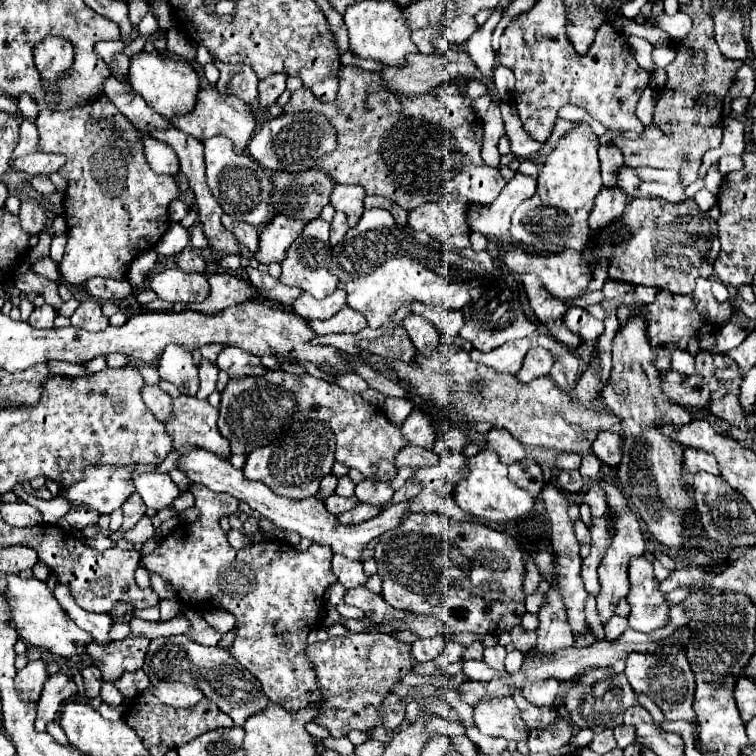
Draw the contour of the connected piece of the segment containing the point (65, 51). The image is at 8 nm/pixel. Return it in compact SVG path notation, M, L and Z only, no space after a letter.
M48 36L34 48L34 62L40 72L44 90L48 94L58 94L60 78L68 70L72 70L72 64L74 64L72 44L64 38Z

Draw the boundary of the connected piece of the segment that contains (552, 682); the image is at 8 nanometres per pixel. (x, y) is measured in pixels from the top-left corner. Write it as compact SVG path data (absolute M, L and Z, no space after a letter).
M549 678L549 682L542 684L541 688L535 688L538 687L535 684L533 686L526 686L526 688L522 689L522 694L532 704L551 706L558 697L560 685L561 682L558 679Z

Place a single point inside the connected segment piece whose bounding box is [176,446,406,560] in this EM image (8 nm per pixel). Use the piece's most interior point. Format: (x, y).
(308, 517)

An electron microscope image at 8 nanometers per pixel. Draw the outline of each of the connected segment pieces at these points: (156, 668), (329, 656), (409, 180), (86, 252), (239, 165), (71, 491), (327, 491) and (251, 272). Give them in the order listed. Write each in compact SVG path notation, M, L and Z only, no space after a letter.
M186 634L150 640L142 670L152 684L160 684L166 680L196 684L206 696L212 698L212 702L222 712L226 712L234 720L236 726L242 726L250 714L264 710L268 704L268 698L262 694L260 682L246 668L242 668L232 654L228 654L228 648L200 646L198 642L192 642Z
M364 632L346 636L330 636L324 642L308 644L306 656L316 670L322 702L316 704L316 724L326 728L334 738L346 736L350 730L370 730L380 724L378 706L394 688L402 674L414 664L410 644L394 640L390 634Z
M342 66L338 78L340 90L334 102L318 102L310 90L300 88L282 108L284 114L314 110L332 122L336 128L338 146L336 150L324 154L324 158L316 160L316 166L330 174L330 178L334 178L338 184L360 184L366 194L380 194L408 212L426 202L440 202L440 198L446 194L458 194L476 204L492 204L498 198L500 190L506 186L506 180L500 176L498 168L488 166L480 156L482 142L480 138L472 138L472 130L480 130L480 124L472 120L470 124L456 124L454 130L454 116L478 116L468 104L464 104L464 96L456 84L440 84L430 94L418 98L398 98L382 88L376 72L366 72L356 66Z
M98 96L86 104L76 104L74 108L70 110L58 110L54 108L56 104L48 104L48 106L42 106L38 116L36 116L36 128L38 128L38 152L58 152L58 154L64 154L68 160L66 164L58 170L66 180L68 180L68 190L66 190L66 196L64 196L64 218L66 218L66 224L68 224L68 244L66 244L66 252L64 252L64 258L62 262L58 264L60 268L60 274L64 276L64 280L72 286L80 286L84 284L88 278L94 278L94 276L108 276L108 278L122 278L126 276L128 272L128 264L142 252L150 250L156 246L156 242L162 238L162 234L170 228L170 220L168 220L168 204L172 200L176 200L180 196L180 190L178 190L178 182L174 176L164 176L164 174L156 174L148 162L146 162L146 156L144 156L144 146L142 146L142 138L138 134L138 130L134 128L132 122L128 122L128 118L124 118L124 114L120 114L120 110L116 110L116 106L112 106L112 102L108 102L108 96Z
M214 136L210 140L204 140L204 160L206 160L208 186L226 214L232 214L256 228L268 224L276 216L276 210L270 202L274 190L272 170L262 168L254 158L246 154L236 154L232 142L228 142L228 138L224 136Z
M88 466L82 472L82 480L78 480L72 486L62 488L60 496L64 500L68 500L72 508L86 506L86 508L98 510L100 514L112 514L134 492L134 486L130 484L130 478L132 478L132 472L130 472L128 466L120 466L120 468L114 468L114 466Z
M328 474L328 476L324 476L324 480L320 482L320 496L322 498L328 498L328 496L332 496L334 494L334 490L336 490L336 482L338 482L338 478L336 476L332 476L332 474Z
M248 266L246 272L248 272L248 278L250 278L250 282L254 284L254 288L256 288L264 298L268 298L268 300L276 300L276 302L280 302L280 304L284 304L284 306L292 306L292 302L302 294L300 288L290 288L290 286L282 284L280 280L272 278L270 274L262 274L258 268Z

